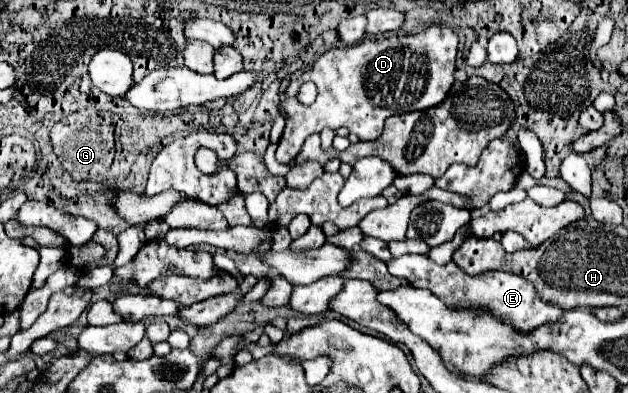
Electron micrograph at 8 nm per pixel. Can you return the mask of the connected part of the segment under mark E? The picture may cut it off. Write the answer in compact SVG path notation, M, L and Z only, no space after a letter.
M402 255L398 259L386 261L386 265L388 265L390 275L408 281L408 285L412 285L412 287L422 287L422 289L432 291L448 307L460 307L460 301L464 301L464 307L472 305L478 311L492 313L496 319L500 319L502 323L512 327L516 333L526 335L526 333L532 333L534 329L538 329L540 325L552 325L552 323L560 321L560 317L564 313L558 305L544 301L536 293L534 285L520 275L512 275L512 273L504 273L504 271L486 271L476 277L468 277L466 273L462 273L462 269L454 261L450 261L448 265L436 265L426 255Z

